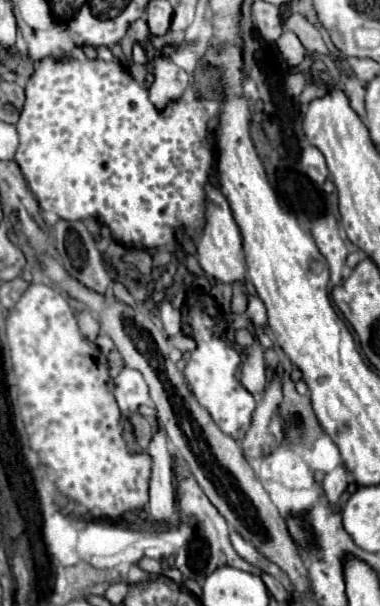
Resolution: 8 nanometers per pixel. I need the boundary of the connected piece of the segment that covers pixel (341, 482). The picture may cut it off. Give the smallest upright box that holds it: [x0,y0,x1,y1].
[323,466,347,504]

